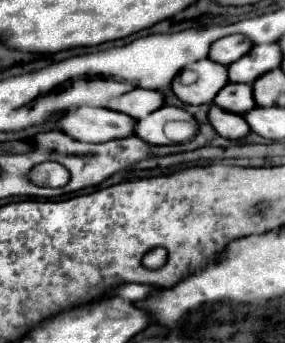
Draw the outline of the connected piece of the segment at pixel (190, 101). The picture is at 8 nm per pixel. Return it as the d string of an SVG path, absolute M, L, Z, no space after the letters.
M201 59L189 67L191 71L197 73L197 81L191 85L183 85L179 77L173 79L173 93L187 105L203 105L203 103L213 103L215 93L227 85L227 67L211 61L211 59Z

